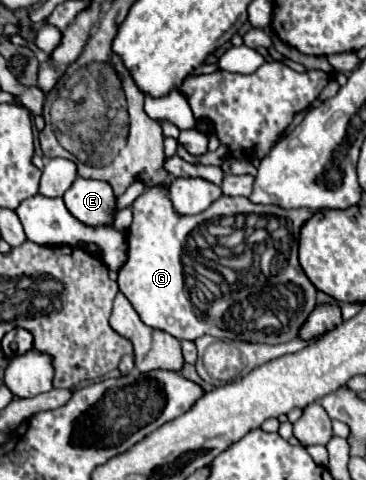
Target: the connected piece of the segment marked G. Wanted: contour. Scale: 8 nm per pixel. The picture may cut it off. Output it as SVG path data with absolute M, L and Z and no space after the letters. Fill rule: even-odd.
M152 185L152 187L148 187L148 189L134 201L134 205L132 205L132 215L134 215L134 219L132 219L130 229L128 229L126 263L124 263L122 269L118 271L118 289L120 289L120 293L132 303L134 311L138 313L138 317L140 317L140 321L142 321L144 325L148 325L148 327L152 327L152 329L166 331L166 333L170 333L172 337L176 337L178 341L196 341L196 339L202 337L202 335L212 335L212 337L222 339L222 341L244 341L244 343L280 345L280 343L288 343L288 341L292 341L292 339L298 339L298 331L302 329L302 325L306 323L306 319L310 317L310 313L316 309L316 287L310 283L310 279L306 277L306 273L302 271L302 267L300 267L300 263L298 263L298 239L300 239L300 229L302 229L302 225L314 215L310 209L290 209L290 211L286 209L286 211L284 211L284 209L280 209L280 207L276 207L276 205L258 205L258 203L252 203L248 197L228 197L228 195L222 195L220 199L216 199L208 209L204 209L204 211L198 213L198 215L180 215L180 213L174 211L174 205L172 205L172 201L170 201L168 189L166 189L164 185ZM248 213L264 215L264 217L274 217L274 219L276 219L276 221L274 221L274 245L272 245L272 249L276 249L276 253L274 253L274 259L272 259L272 263L270 263L270 275L266 275L266 273L262 273L262 271L258 271L258 273L254 275L250 269L242 269L242 267L240 267L240 269L236 269L236 271L242 271L242 285L238 285L238 289L242 289L242 291L220 291L220 293L214 293L212 289L208 289L206 281L200 277L202 261L196 263L196 257L194 257L192 269L186 269L184 257L186 257L186 253L190 253L190 249L188 249L188 239L190 239L192 231L198 229L202 223L208 223L208 221L212 221L212 219L216 219L216 217L224 217L224 215L248 215Z

